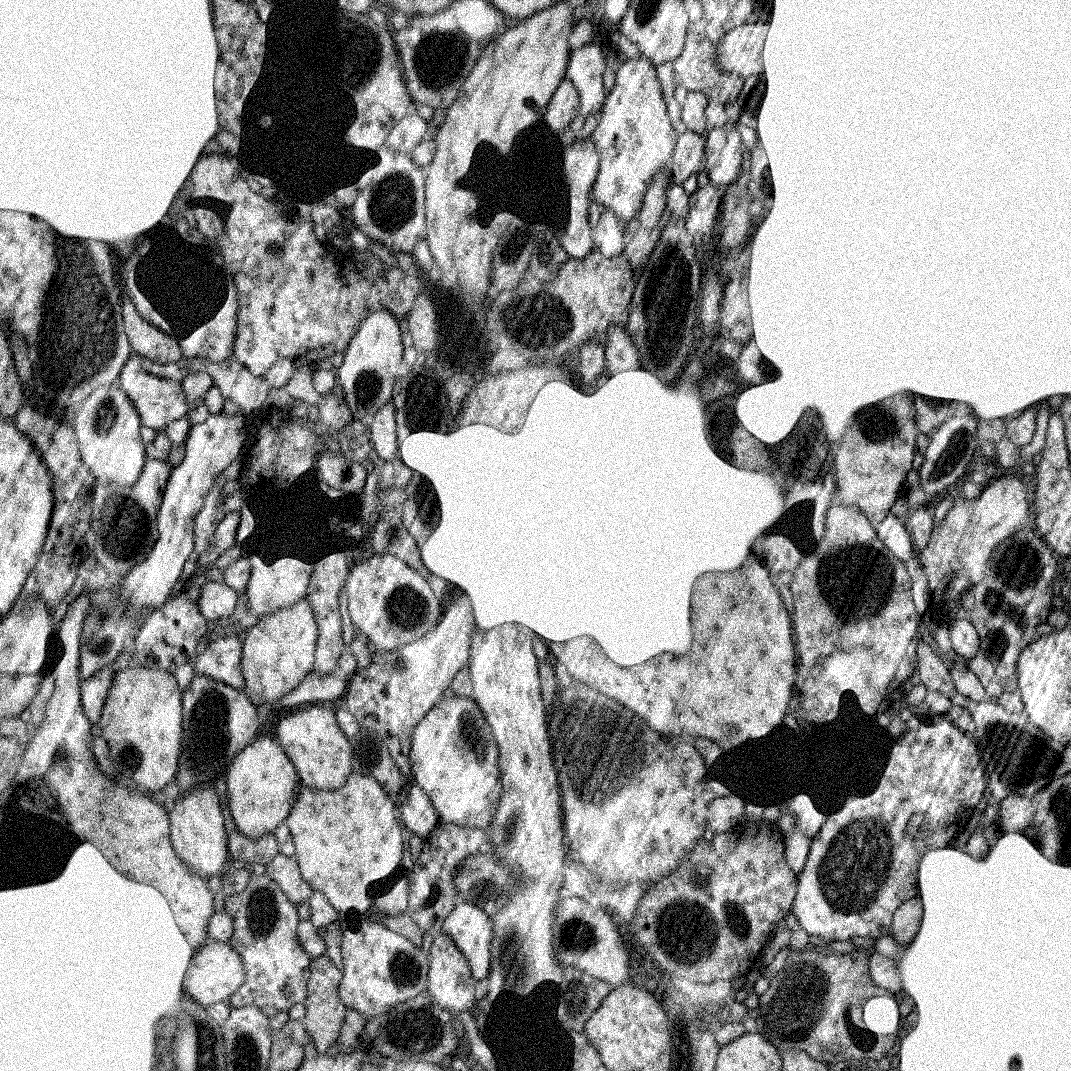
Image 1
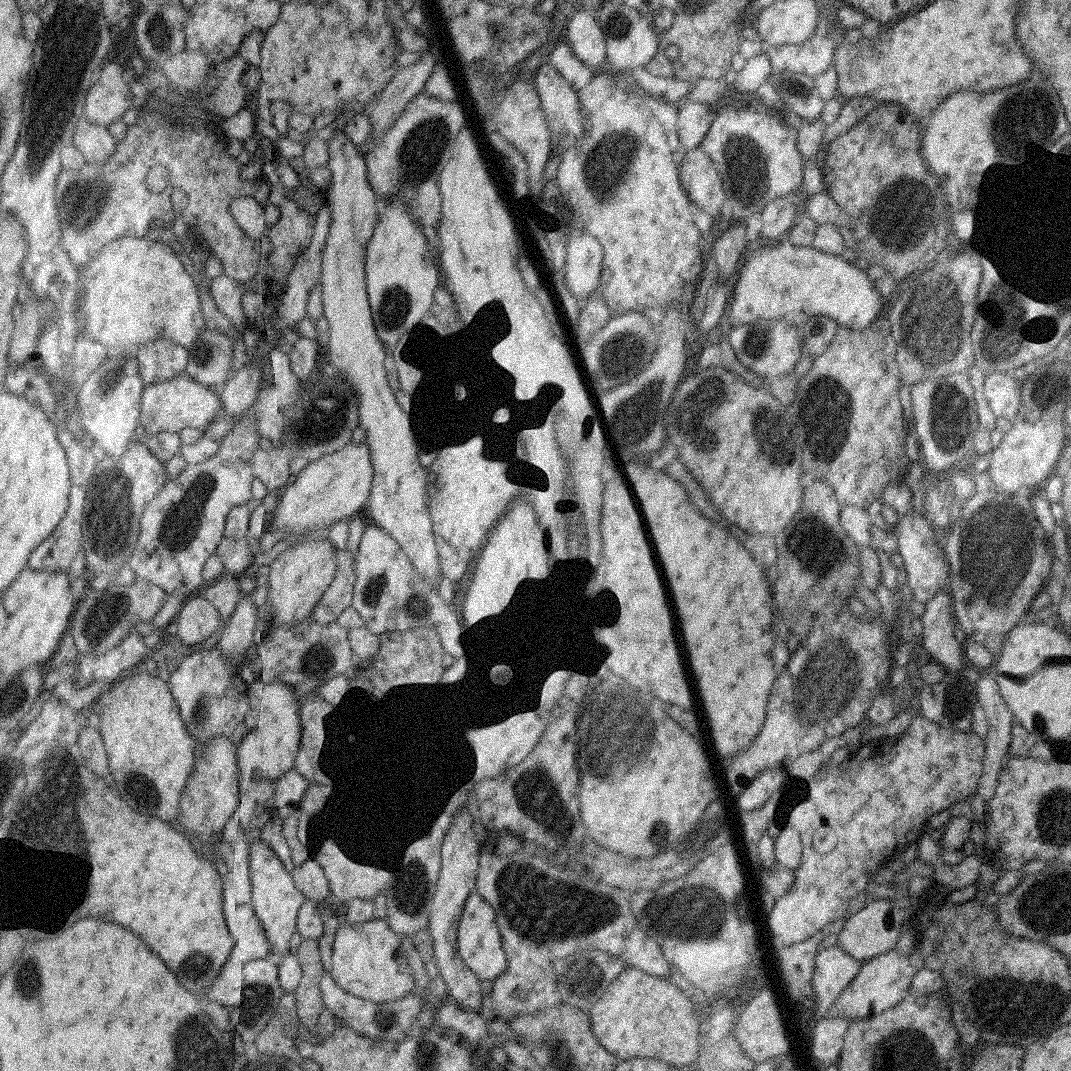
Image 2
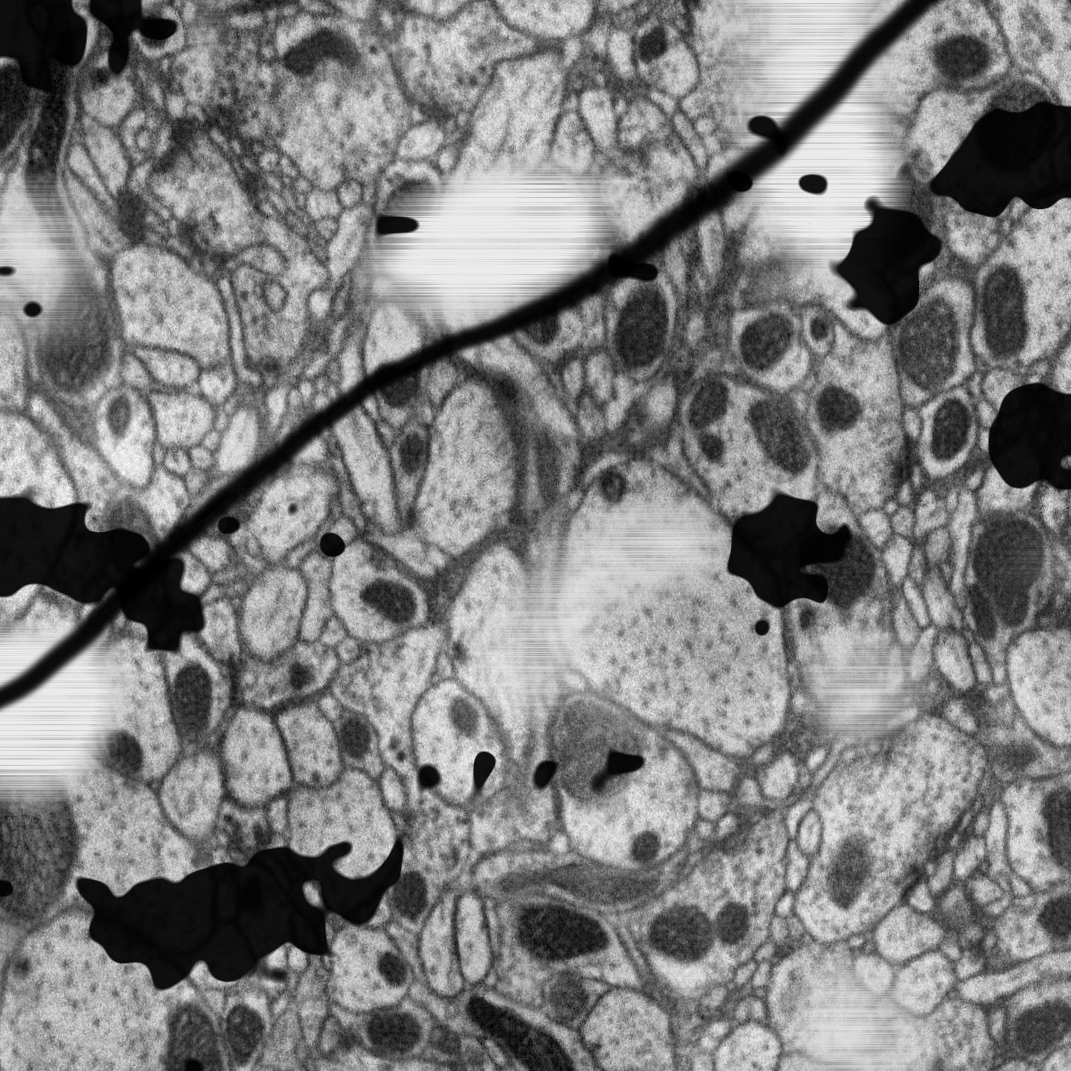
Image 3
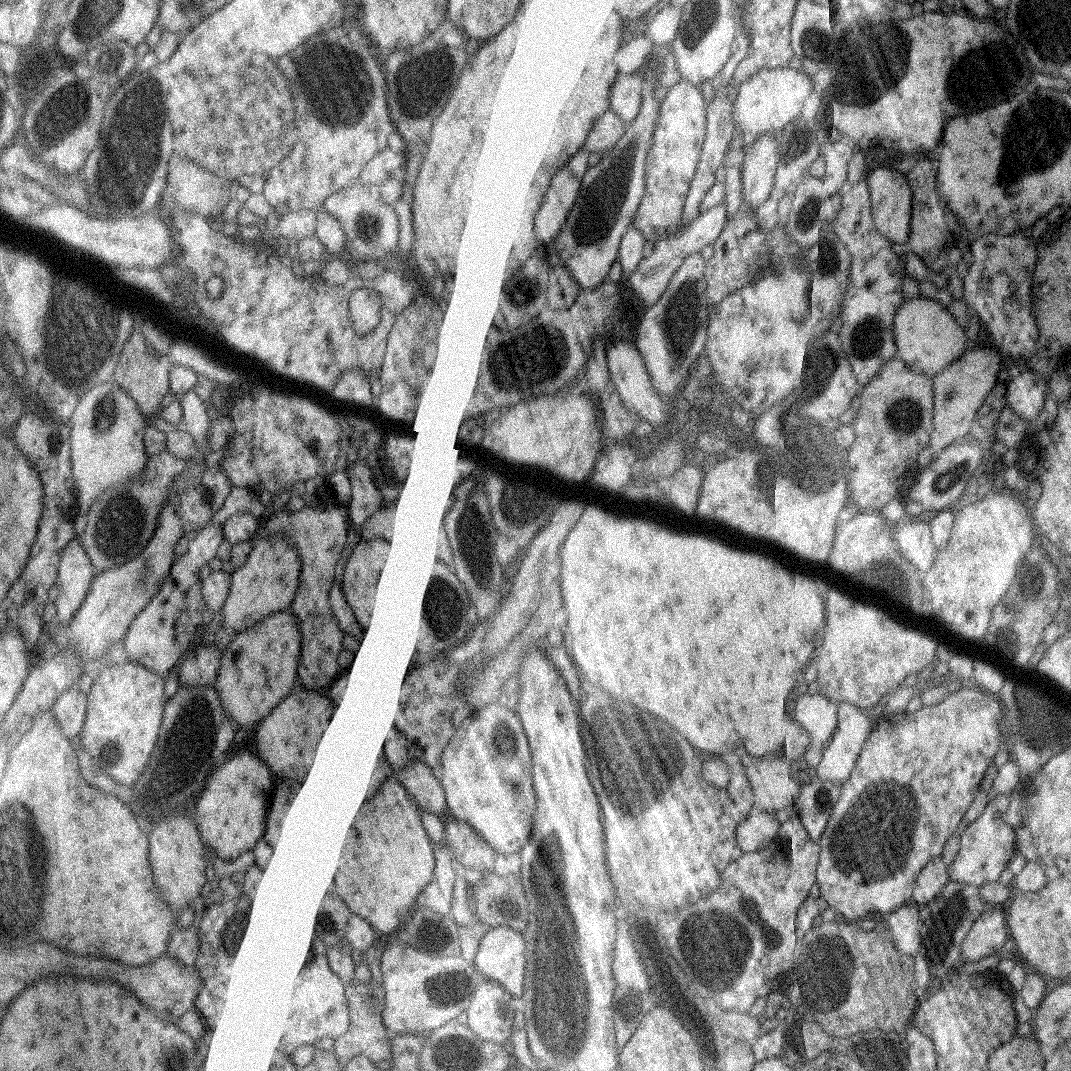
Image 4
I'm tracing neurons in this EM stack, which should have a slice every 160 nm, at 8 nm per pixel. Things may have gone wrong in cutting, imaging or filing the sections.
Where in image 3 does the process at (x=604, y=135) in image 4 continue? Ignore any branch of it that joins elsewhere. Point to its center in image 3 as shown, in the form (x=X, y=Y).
(x=573, y=149)

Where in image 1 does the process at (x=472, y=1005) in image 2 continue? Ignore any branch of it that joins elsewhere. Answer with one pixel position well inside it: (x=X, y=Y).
(x=451, y=987)

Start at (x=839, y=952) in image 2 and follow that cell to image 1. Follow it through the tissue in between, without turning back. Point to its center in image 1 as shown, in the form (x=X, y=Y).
(x=887, y=969)

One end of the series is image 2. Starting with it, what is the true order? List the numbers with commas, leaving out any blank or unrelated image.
2, 3, 1, 4

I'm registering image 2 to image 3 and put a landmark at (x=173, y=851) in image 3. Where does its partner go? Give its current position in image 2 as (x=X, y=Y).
(x=183, y=878)

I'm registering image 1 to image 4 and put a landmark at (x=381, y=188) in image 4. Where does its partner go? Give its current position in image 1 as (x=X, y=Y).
(x=406, y=163)

